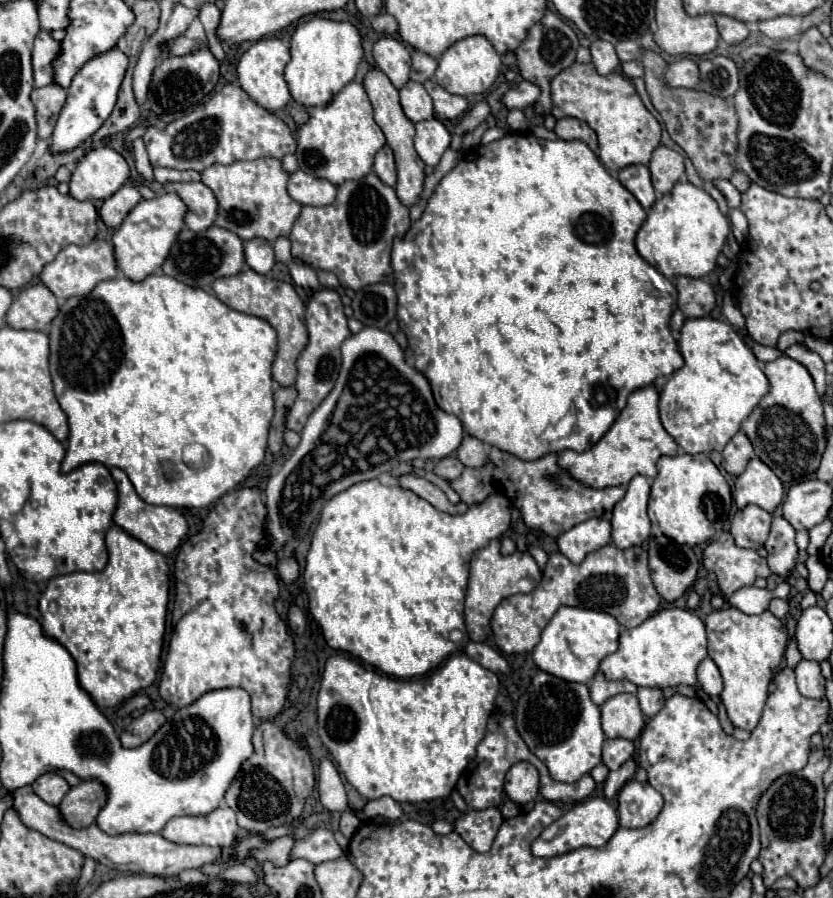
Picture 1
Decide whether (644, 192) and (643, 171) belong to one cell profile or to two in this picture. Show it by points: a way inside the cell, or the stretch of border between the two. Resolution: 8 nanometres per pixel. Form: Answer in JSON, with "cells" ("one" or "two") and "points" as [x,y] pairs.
{"cells":"one","points":[[645,183]]}

